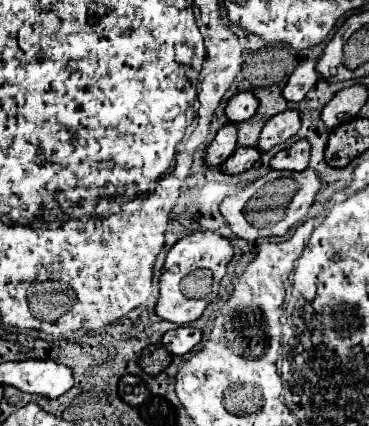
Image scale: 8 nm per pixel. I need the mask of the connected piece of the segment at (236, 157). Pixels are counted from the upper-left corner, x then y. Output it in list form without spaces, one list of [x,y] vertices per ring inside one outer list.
[[[237,148],[221,166],[223,174],[241,174],[249,170],[257,160],[261,158],[261,152],[257,148]]]

